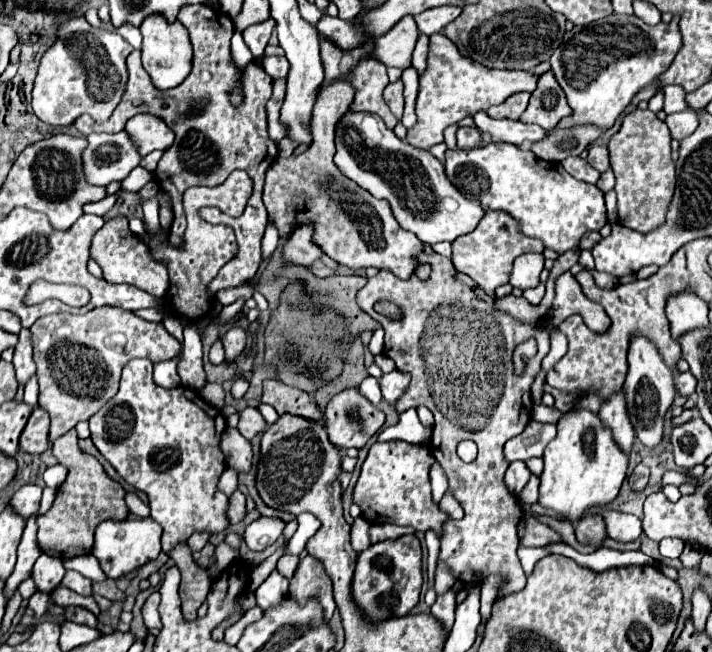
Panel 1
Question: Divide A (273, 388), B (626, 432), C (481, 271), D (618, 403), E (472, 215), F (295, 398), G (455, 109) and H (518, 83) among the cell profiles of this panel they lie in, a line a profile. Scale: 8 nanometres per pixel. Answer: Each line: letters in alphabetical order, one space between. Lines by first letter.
A F
B D
C
E
G H

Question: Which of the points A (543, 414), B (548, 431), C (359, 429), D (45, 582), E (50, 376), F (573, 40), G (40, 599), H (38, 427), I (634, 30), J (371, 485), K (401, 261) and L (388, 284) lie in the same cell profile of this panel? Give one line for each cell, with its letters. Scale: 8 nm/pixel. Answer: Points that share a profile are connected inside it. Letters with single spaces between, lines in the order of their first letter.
A
B
C
D
E
F I
G
H
J
K
L

